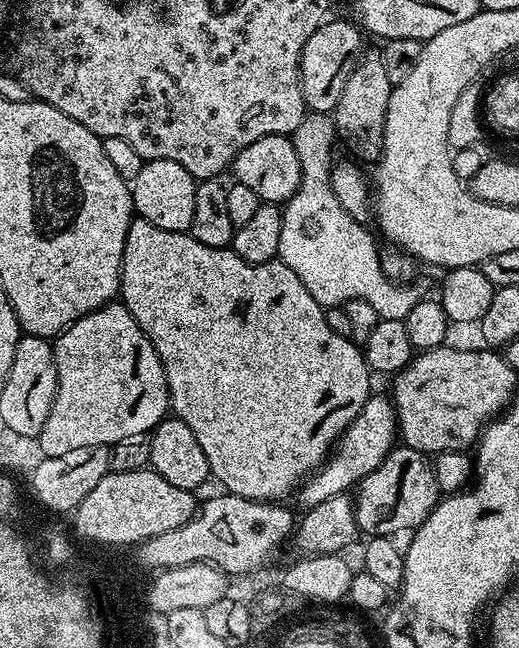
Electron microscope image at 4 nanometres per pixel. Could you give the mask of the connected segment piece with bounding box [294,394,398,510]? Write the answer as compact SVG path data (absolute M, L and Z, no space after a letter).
M369 395L358 418L354 418L354 422L350 422L350 426L341 434L328 459L301 483L294 496L294 500L301 504L301 509L314 508L328 498L351 493L359 485L360 480L378 469L393 448L397 447L396 406L387 395L376 395Z

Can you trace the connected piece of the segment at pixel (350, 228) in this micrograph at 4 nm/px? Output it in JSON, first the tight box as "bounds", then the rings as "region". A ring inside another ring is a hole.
{"bounds":[278,112,426,320],"region":[[[308,112],[290,134],[294,151],[302,166],[298,190],[283,205],[282,239],[278,241],[279,260],[310,290],[310,298],[326,310],[338,308],[351,300],[370,302],[381,320],[402,320],[426,292],[420,282],[397,282],[382,270],[381,249],[365,225],[358,223],[342,206],[332,185],[332,151],[338,148],[336,121],[322,112]]]}

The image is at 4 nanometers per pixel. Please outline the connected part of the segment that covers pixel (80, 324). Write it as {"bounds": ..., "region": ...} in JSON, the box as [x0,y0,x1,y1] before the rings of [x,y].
{"bounds":[38,302,169,457],"region":[[[123,302],[103,304],[98,310],[78,318],[68,328],[64,329],[59,336],[55,337],[52,353],[56,359],[56,397],[50,406],[50,414],[46,418],[38,437],[38,443],[40,443],[39,455],[41,457],[70,454],[70,450],[82,450],[82,446],[111,446],[122,442],[122,438],[131,438],[133,434],[151,433],[152,429],[169,415],[168,383],[166,382],[162,362],[158,358],[150,338],[146,338],[142,326],[138,326],[138,322],[134,322],[134,314],[130,314],[130,310]]]}

